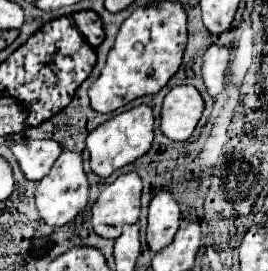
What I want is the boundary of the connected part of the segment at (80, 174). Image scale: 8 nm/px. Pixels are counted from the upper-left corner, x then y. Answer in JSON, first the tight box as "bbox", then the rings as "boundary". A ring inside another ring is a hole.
{"bbox":[35,150,89,226],"boundary":[[[63,150],[61,156],[55,160],[51,172],[43,180],[39,180],[35,190],[35,200],[37,200],[39,214],[47,224],[63,226],[71,222],[87,206],[87,200],[89,200],[89,180],[87,180],[87,174],[83,172],[81,154]]]}

